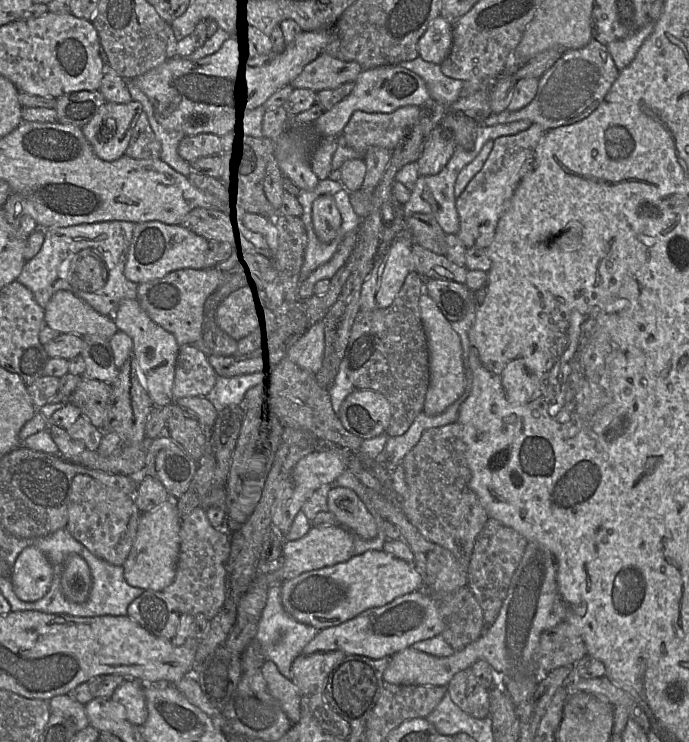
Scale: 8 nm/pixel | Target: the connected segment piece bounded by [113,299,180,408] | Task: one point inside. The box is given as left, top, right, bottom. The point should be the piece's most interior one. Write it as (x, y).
(156, 350)

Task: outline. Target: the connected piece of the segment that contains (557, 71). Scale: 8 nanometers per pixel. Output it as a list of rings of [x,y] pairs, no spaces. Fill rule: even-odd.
[[[594,38],[583,48],[567,50],[538,82],[535,98],[518,111],[505,109],[492,113],[477,123],[479,127],[506,124],[518,120],[530,120],[541,125],[546,131],[577,123],[588,117],[603,101],[618,76],[607,45]]]

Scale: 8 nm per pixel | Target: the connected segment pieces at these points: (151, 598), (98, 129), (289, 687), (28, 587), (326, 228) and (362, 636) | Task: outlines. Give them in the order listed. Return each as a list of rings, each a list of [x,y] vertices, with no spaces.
[[[144,590],[133,600],[127,615],[155,636],[171,640],[180,623],[180,613],[162,591]]]
[[[138,101],[125,104],[107,102],[81,127],[95,154],[111,162],[126,154],[134,127],[143,112]]]
[[[265,660],[261,669],[270,694],[279,702],[292,725],[301,719],[301,694],[297,685],[281,674],[277,665]]]
[[[28,546],[18,555],[10,581],[20,600],[33,602],[46,594],[52,578],[53,567],[45,554],[34,546]]]
[[[319,195],[312,206],[312,224],[321,242],[331,242],[342,225],[340,211],[333,196]]]
[[[418,590],[397,597],[383,606],[368,608],[340,625],[320,630],[302,653],[339,650],[346,655],[361,655],[372,659],[391,657],[418,641],[440,635],[444,627],[444,620],[435,601],[425,590]]]

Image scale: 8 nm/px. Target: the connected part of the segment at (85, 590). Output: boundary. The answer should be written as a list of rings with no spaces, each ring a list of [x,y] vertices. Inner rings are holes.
[[[70,554],[64,564],[61,588],[65,598],[75,603],[85,602],[92,586],[88,564],[77,554]]]

